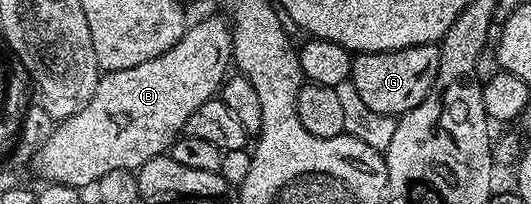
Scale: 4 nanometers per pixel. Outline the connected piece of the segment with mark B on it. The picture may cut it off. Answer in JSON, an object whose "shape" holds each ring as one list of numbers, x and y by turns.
{"shape":[[223,17,220,18,204,18,197,26,189,25,178,40,178,44,174,44,174,48,162,52,162,56,154,56,154,60,146,60,146,64,138,64,135,68,107,71,107,73,101,77,99,84,94,88,94,96,90,96,87,104,78,112,74,112,74,116,63,119,63,121,53,129,52,135,35,151,36,170,44,177,43,181,45,183,57,182,58,184,66,184,67,186,77,188,85,188,84,186,91,187,99,178,106,176,106,172,114,172,114,168,137,171,142,164,146,164,146,160,161,157,161,155,171,147,172,143,183,135,186,120,190,120,190,116,201,104,206,104,206,100,217,97,218,91,223,87,225,78,229,77,230,67,233,65,232,27]]}

